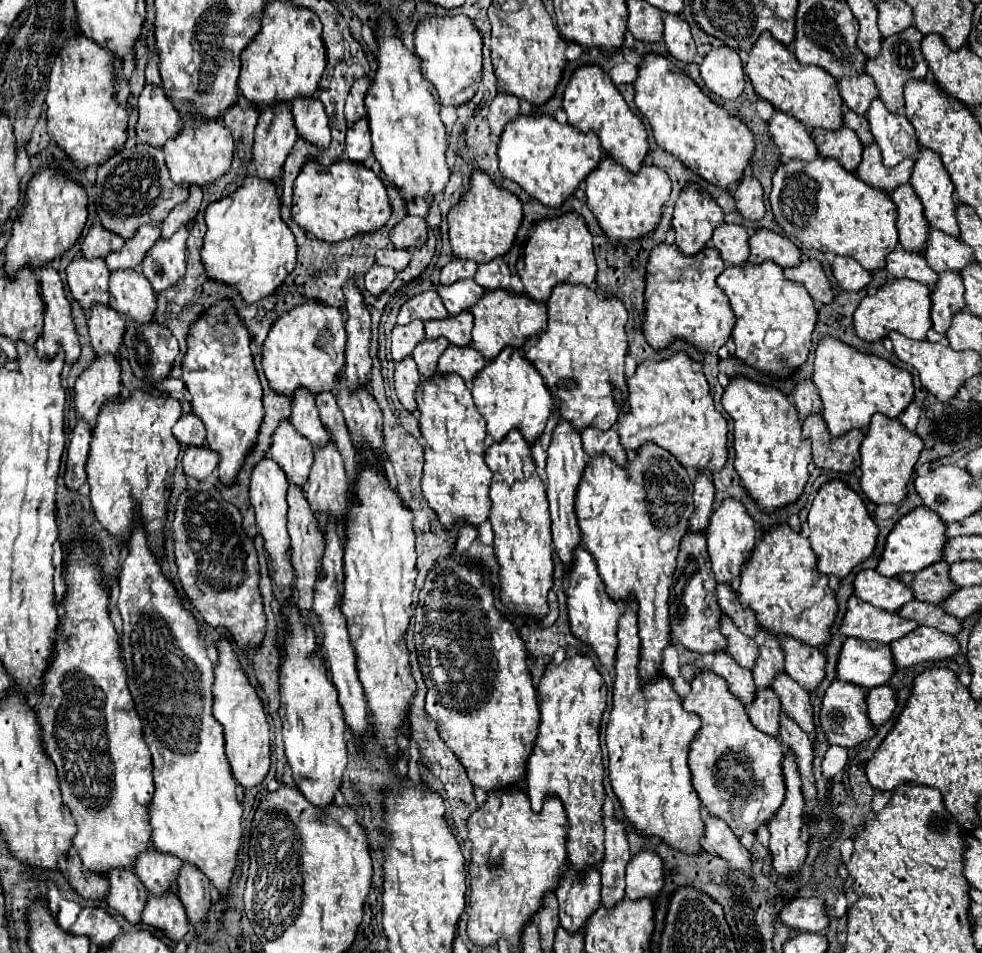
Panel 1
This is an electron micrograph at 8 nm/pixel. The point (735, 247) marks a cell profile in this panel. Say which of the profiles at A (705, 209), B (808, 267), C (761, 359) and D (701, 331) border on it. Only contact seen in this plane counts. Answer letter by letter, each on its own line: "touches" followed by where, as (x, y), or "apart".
A: touches (714, 231)
B: apart
C: touches (737, 265)
D: touches (719, 254)

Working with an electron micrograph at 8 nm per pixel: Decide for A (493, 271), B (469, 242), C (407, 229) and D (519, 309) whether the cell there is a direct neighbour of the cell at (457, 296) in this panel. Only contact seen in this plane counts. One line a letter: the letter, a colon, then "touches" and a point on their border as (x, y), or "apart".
A: touches (478, 284)
B: apart
C: apart
D: touches (477, 300)

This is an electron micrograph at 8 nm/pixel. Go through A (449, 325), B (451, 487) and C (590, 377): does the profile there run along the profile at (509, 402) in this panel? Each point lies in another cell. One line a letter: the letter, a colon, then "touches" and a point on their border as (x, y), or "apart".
A: apart
B: touches (477, 410)
C: touches (539, 375)

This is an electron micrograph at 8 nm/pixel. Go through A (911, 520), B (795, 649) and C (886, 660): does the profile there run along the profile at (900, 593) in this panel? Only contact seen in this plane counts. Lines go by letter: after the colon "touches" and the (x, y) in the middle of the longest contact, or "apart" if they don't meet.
A: touches (884, 575)
B: apart
C: apart

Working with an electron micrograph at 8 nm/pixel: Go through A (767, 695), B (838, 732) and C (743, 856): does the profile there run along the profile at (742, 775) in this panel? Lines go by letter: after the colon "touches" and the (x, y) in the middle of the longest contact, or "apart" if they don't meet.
A: touches (755, 726)
B: apart
C: touches (726, 824)

